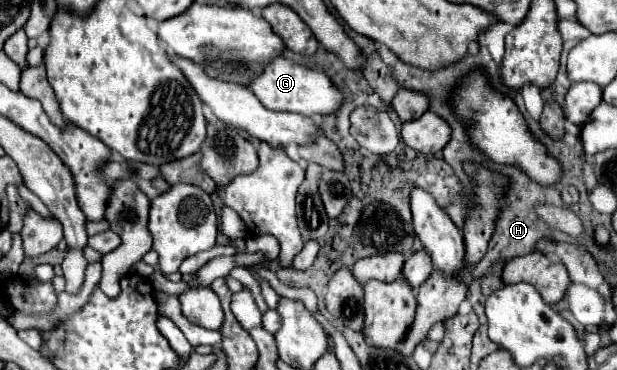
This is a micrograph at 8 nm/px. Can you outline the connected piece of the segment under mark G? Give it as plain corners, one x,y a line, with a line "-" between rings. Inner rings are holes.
276,57
262,75
252,79
254,95
260,99
260,103
272,111
290,111
290,113
300,113
306,117
312,115
332,115
340,109
344,95
336,85
332,85
330,77
326,77
324,71
316,71
304,65
294,63
292,59
286,57

